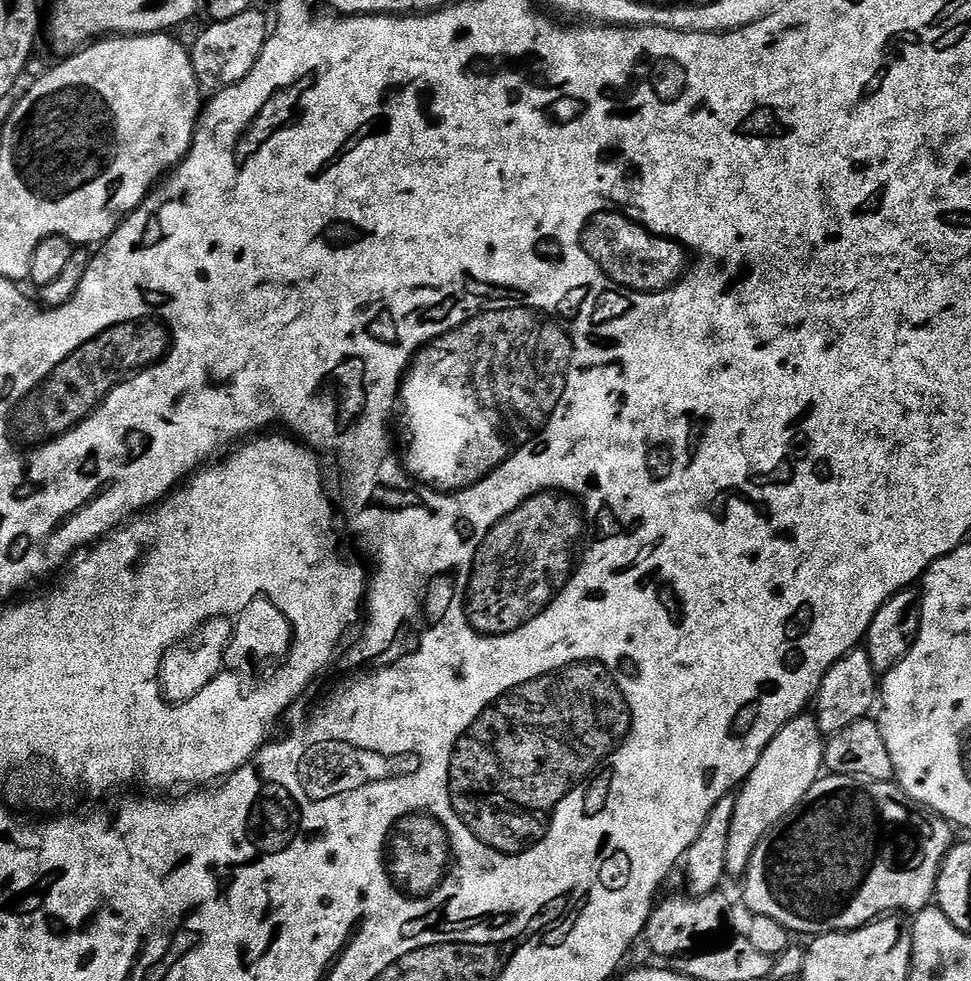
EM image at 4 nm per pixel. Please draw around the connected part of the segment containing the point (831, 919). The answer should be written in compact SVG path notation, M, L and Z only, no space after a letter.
M831 774L821 775L820 779L816 781L816 784L814 786L810 786L810 794L806 794L806 798L802 798L802 802L798 802L798 806L794 806L794 810L790 810L790 814L786 814L786 818L782 818L778 821L778 823L774 825L772 829L770 829L770 831L762 838L762 842L758 842L758 846L752 855L750 866L742 877L742 883L744 883L744 904L749 908L749 913L751 913L752 916L774 918L774 922L782 922L782 926L786 926L789 933L796 934L796 932L801 932L802 935L808 936L807 938L825 936L831 932L852 932L855 928L861 928L867 924L871 924L872 921L887 917L889 914L900 914L896 912L910 912L910 914L917 914L933 903L936 895L936 879L940 873L940 867L946 858L946 854L951 850L954 843L952 832L954 833L953 825L949 824L948 821L941 818L941 816L936 815L935 812L929 812L928 809L922 808L920 805L913 802L912 799L900 789L900 785L892 780L862 780L858 776L834 776Z

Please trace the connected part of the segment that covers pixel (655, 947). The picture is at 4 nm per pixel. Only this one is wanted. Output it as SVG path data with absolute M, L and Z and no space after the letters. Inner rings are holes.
M717 890L705 896L681 894L681 896L672 896L669 900L663 900L661 899L653 907L643 934L643 939L651 948L651 955L656 958L658 956L680 958L699 949L701 947L699 944L703 940L710 939L723 926L724 919L732 908L732 900L724 890Z

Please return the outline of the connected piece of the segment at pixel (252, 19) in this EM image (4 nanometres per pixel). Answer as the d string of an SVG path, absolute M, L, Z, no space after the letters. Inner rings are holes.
M253 10L238 14L238 18L217 20L205 27L202 38L190 49L194 74L205 93L215 94L223 88L234 86L254 70L254 62L262 54L270 35L270 20L263 16L263 11Z

